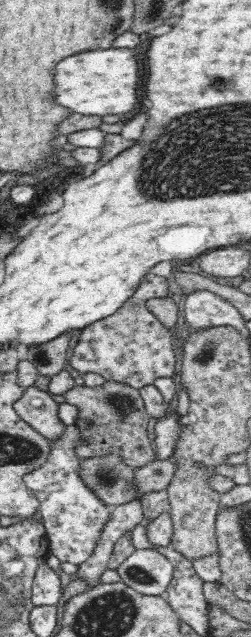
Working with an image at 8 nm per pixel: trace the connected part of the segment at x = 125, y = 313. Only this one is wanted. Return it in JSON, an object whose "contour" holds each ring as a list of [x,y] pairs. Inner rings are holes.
{"contour":[[[146,273],[135,294],[115,314],[102,318],[80,330],[77,344],[71,352],[69,366],[79,374],[101,374],[105,379],[141,389],[152,386],[159,378],[171,378],[177,372],[177,352],[173,344],[173,330],[161,321],[154,321],[154,314],[146,307],[149,298],[170,298],[169,280],[159,274]]]}

